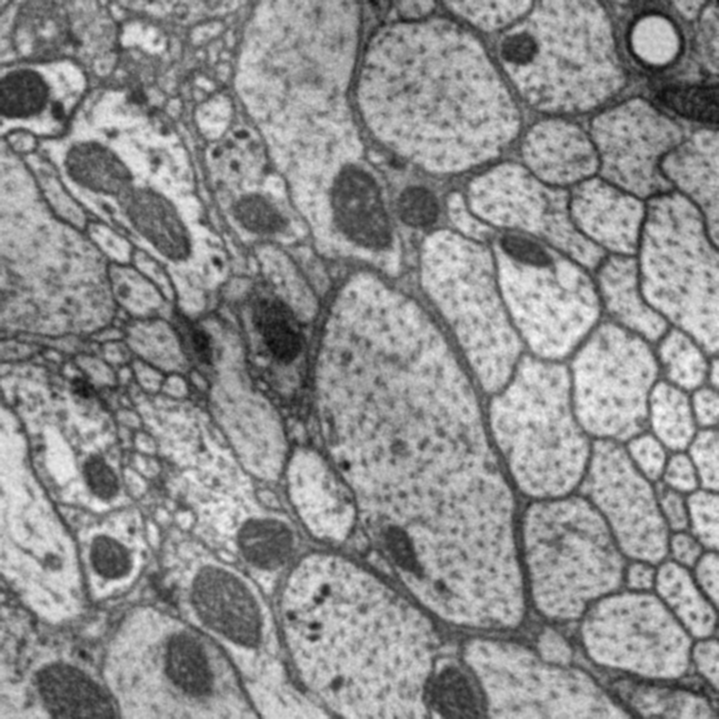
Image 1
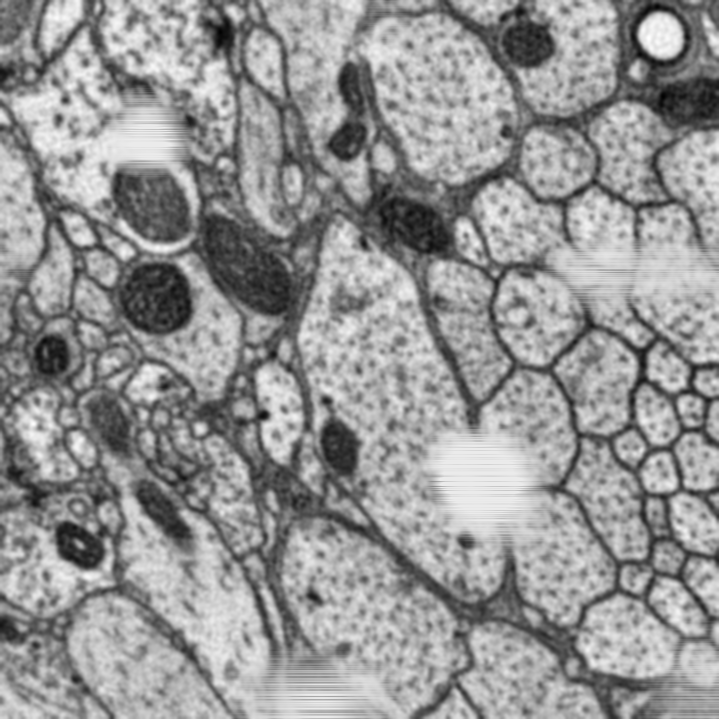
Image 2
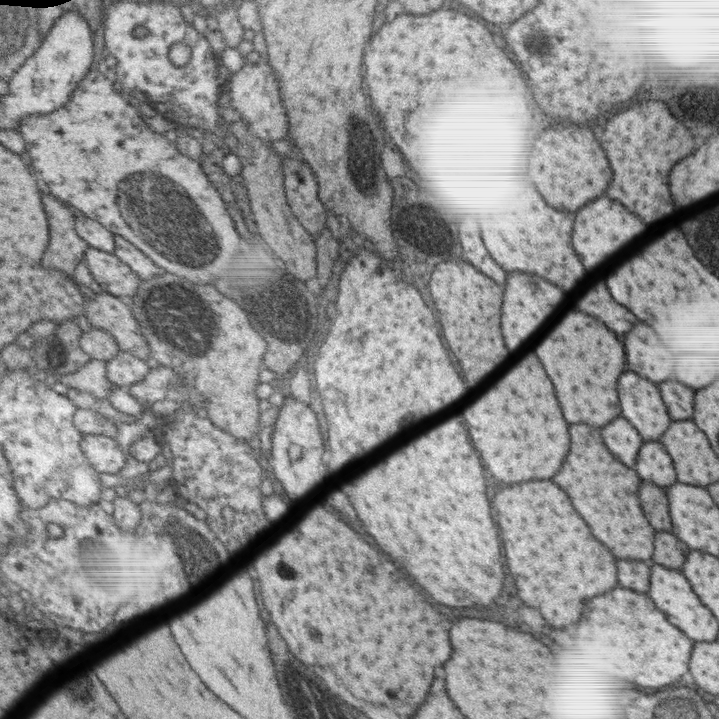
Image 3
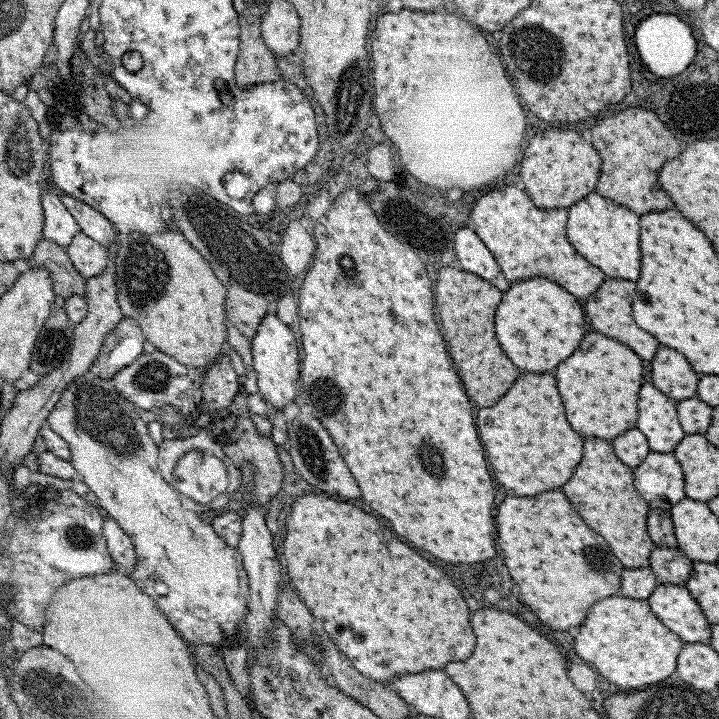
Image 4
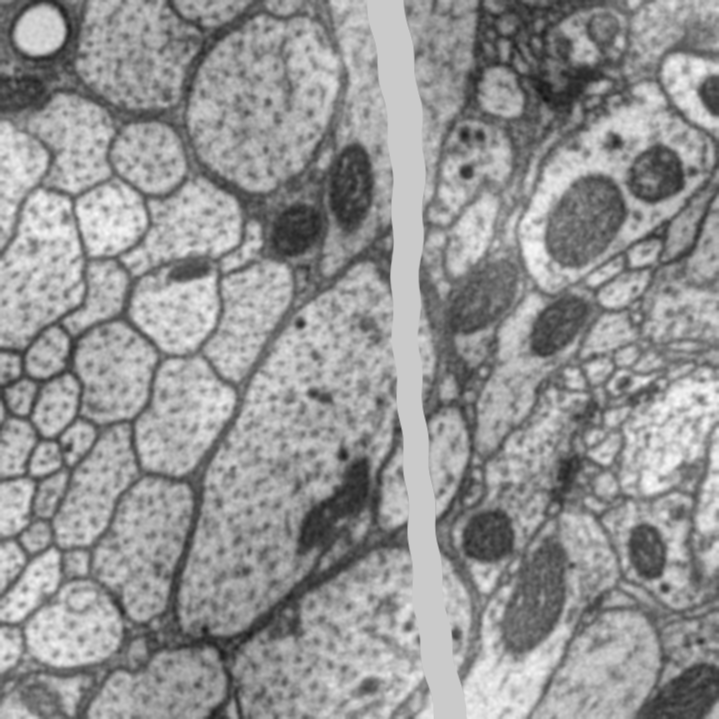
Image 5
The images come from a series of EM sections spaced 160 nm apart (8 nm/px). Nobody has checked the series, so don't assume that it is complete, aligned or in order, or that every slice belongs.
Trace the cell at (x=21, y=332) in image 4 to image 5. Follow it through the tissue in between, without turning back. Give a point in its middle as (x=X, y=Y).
(x=679, y=230)

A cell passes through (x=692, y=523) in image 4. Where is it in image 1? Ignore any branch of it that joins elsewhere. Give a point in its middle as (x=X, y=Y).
(x=712, y=523)

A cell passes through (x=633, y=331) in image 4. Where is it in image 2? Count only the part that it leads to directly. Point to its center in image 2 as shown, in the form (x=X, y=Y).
(x=611, y=312)

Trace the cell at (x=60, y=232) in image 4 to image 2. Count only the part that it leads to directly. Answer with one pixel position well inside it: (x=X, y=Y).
(x=82, y=232)

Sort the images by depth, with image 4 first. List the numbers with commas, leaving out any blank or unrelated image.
4, 2, 3, 5, 1

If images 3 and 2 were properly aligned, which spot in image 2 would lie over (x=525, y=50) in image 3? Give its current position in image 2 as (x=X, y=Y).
(x=511, y=51)

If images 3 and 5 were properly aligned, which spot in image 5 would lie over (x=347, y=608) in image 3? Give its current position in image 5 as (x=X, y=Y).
(x=330, y=650)

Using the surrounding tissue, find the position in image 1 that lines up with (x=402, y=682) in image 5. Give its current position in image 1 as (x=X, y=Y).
(x=310, y=647)

